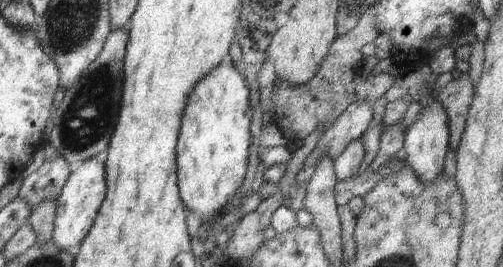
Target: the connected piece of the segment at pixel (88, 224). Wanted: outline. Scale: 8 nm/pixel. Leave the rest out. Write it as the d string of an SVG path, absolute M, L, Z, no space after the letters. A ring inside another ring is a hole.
M97 157L87 159L81 167L75 169L74 172L72 171L66 187L56 201L58 211L53 239L59 249L69 250L71 247L75 247L77 251L81 243L88 237L102 206L106 203L107 173L105 162L101 163Z

